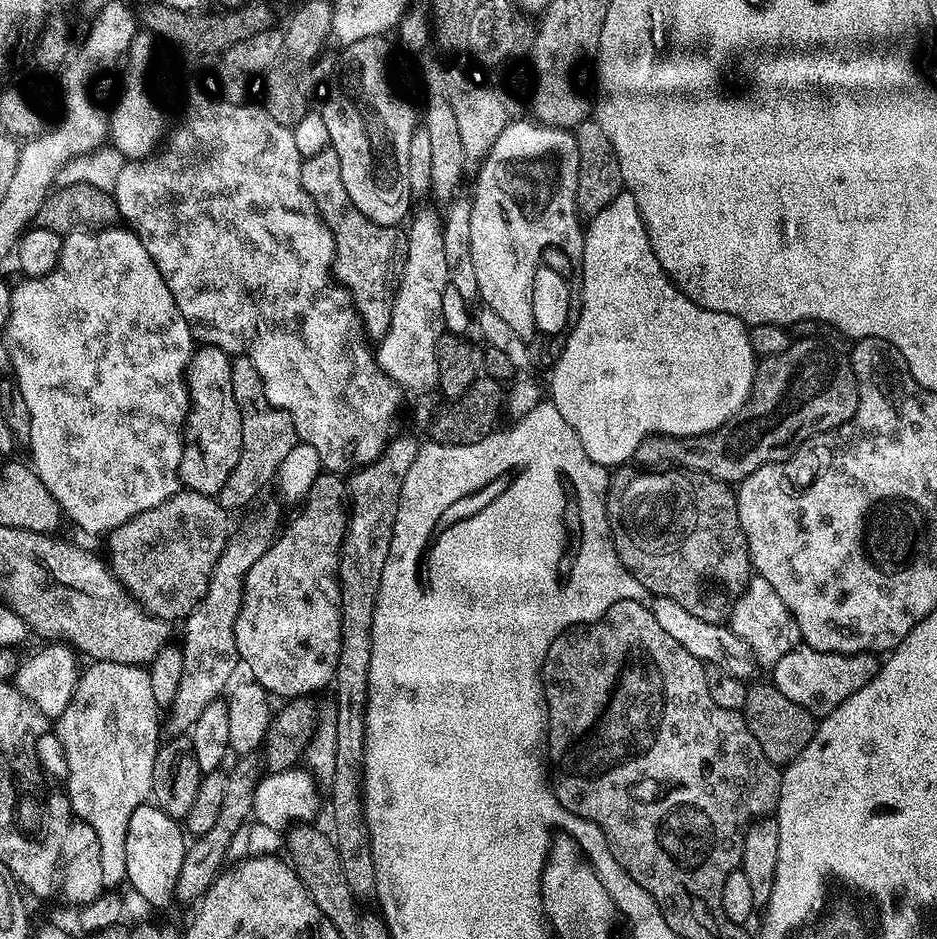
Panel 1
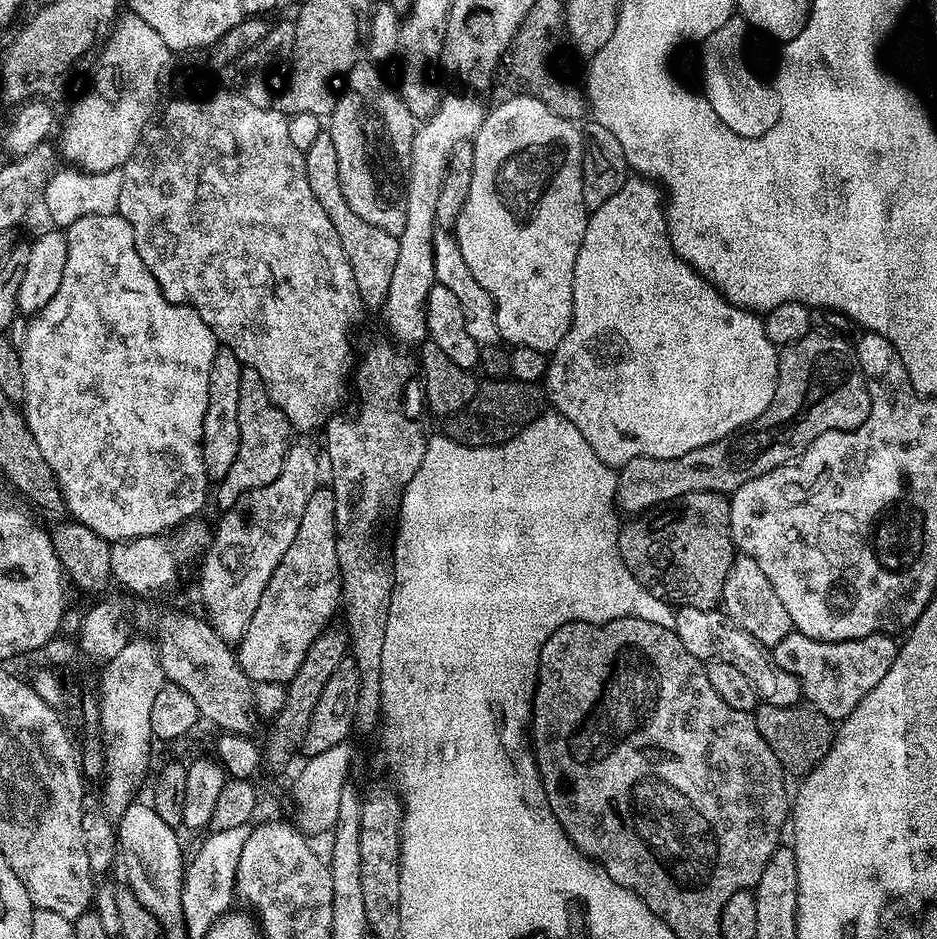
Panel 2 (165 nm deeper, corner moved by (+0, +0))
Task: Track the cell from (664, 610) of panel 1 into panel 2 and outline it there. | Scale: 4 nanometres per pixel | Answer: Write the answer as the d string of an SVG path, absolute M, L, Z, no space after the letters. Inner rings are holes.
M677 607L674 630L682 646L686 646L686 650L690 650L694 658L705 662L721 660L730 662L730 666L738 666L738 670L742 670L742 674L746 674L750 682L754 682L754 690L763 703L774 706L797 706L801 703L802 693L798 678L794 678L794 674L786 674L782 666L773 662L771 651L754 638L750 638L750 634L746 634L746 630L729 620L723 611Z

